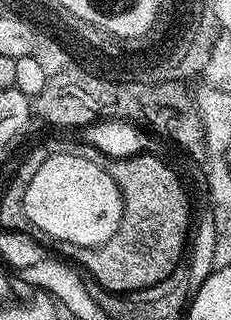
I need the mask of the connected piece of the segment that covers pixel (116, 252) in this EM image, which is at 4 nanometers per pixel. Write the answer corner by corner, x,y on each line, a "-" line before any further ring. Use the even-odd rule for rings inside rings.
154,152
135,155
138,160
138,186
134,186
134,190
126,190
122,193
124,203
122,223
112,236
112,240
108,240
102,246
70,246
68,250
75,258
73,261
87,275
90,273
89,277
93,281
112,293
131,293
134,290
148,289
149,286
160,284
178,270
183,261
182,253
186,250
186,237
190,238
192,234
192,226
186,220
186,204
183,202
188,190
182,187
177,172
167,166
165,157
160,156
157,162
154,162
157,156
158,154

